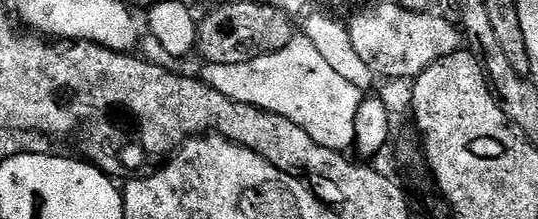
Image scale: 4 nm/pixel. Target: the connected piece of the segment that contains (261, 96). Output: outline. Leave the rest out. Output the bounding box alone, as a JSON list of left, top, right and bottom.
[202,36,364,152]

